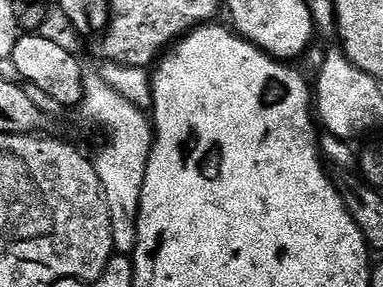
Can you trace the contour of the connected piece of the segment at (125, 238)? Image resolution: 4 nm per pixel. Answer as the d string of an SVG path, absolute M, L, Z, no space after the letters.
M109 61L101 65L103 66L103 80L92 73L86 75L80 112L82 111L83 117L92 126L106 131L106 144L99 149L98 156L93 156L92 162L100 177L104 197L108 201L108 217L112 217L112 241L115 252L130 257L133 256L138 244L140 201L144 193L144 177L148 173L150 151L154 148L155 130L151 116L147 112L145 115L138 108L151 106L150 81L152 75L144 67L120 65Z

